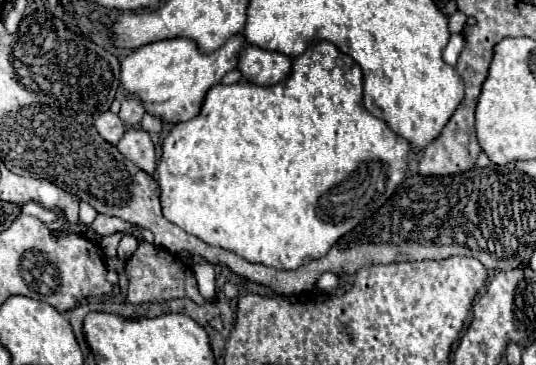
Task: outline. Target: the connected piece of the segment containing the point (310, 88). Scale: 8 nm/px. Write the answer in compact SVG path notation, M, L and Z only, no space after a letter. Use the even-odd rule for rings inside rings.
M318 42L308 46L304 54L294 58L292 74L274 84L274 86L256 86L250 82L238 84L216 84L208 90L200 114L188 122L172 126L170 134L162 142L162 158L158 164L158 186L160 186L160 204L166 220L178 224L184 232L198 236L206 244L232 250L238 256L254 262L272 266L276 270L294 270L308 260L318 260L350 230L354 230L362 220L372 216L398 188L404 180L408 168L410 144L406 138L394 134L388 124L372 116L362 104L362 68L344 52L340 52L330 42Z

